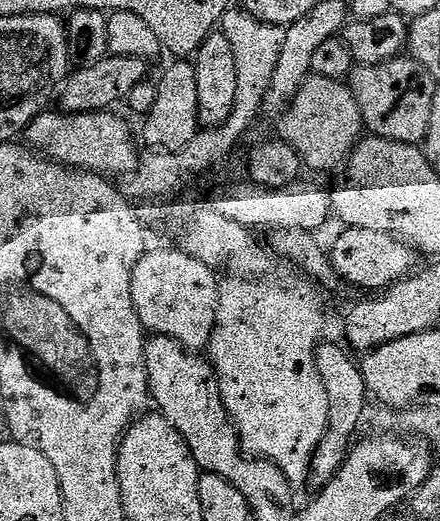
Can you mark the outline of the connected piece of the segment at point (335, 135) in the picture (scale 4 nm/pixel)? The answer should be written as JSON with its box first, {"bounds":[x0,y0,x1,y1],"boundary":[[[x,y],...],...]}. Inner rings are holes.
{"bounds":[277,76,363,170],"boundary":[[[310,76],[306,78],[305,83],[299,88],[299,92],[293,97],[293,101],[285,107],[280,115],[277,130],[280,141],[286,142],[301,158],[306,167],[313,170],[333,170],[336,166],[344,167],[349,161],[349,155],[352,154],[357,143],[363,137],[363,123],[359,104],[355,104],[355,96],[349,90],[344,81],[336,78],[318,78]]]}

